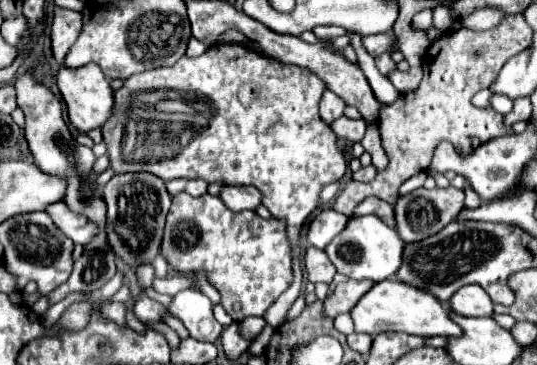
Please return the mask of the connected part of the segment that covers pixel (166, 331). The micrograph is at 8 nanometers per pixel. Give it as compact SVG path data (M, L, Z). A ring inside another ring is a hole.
M150 323L146 324L147 329L154 329L158 332L161 332L165 335L168 340L169 346L171 349L175 349L179 346L180 338L177 333L173 331L169 326L164 323Z

